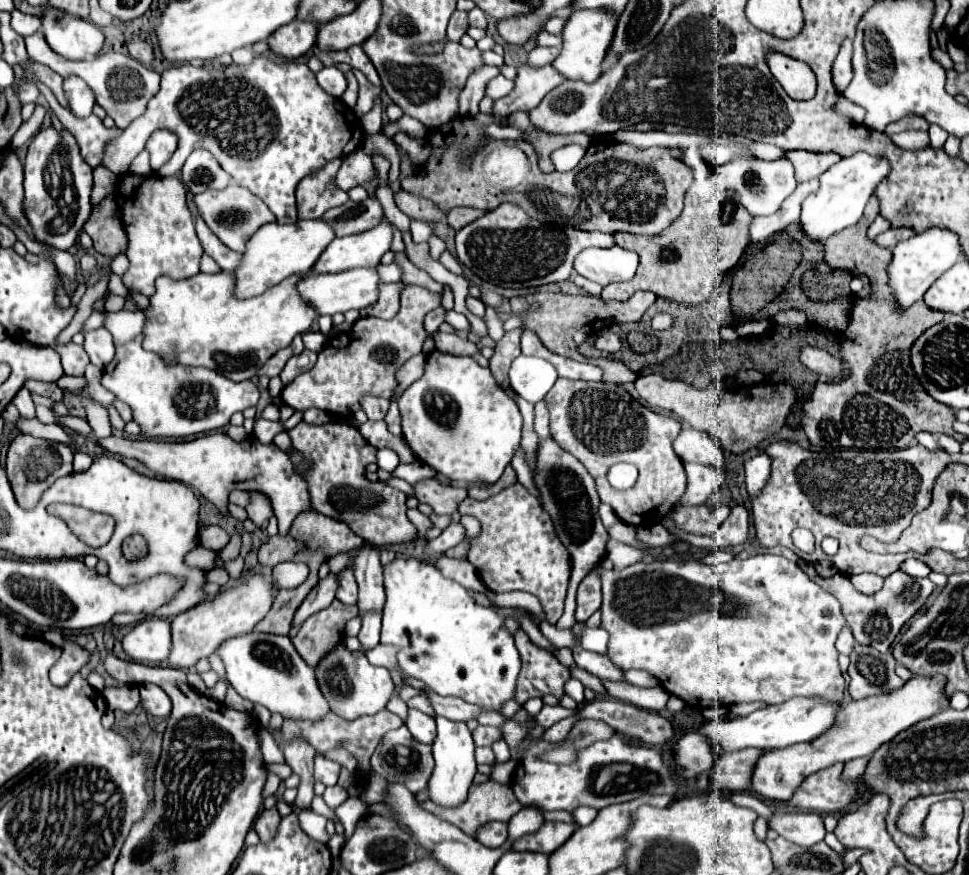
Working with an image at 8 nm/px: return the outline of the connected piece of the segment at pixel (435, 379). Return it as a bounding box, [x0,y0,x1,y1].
[399,349,523,483]

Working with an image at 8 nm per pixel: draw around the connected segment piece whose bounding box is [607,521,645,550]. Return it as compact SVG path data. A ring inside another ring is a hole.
M617 521L617 525L613 525L613 527L609 527L609 529L607 529L607 533L609 533L609 537L611 537L611 539L617 539L617 541L633 545L640 550L645 548L636 539L635 527L627 525L626 523L623 523L623 521Z

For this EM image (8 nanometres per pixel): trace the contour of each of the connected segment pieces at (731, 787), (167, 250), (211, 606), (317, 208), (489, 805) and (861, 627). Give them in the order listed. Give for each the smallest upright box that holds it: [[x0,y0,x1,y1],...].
[[711,749,759,793],[115,173,203,297],[169,575,275,669],[297,161,349,219],[423,779,521,835],[806,564,935,653]]

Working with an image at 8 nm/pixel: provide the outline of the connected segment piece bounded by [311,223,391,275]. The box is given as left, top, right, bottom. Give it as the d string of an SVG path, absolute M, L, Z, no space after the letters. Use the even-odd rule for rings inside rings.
M381 223L359 235L337 237L313 265L313 273L341 273L355 267L375 267L391 245L391 225Z

